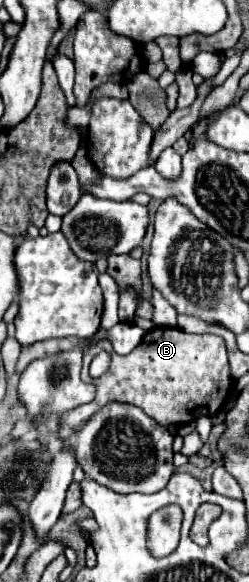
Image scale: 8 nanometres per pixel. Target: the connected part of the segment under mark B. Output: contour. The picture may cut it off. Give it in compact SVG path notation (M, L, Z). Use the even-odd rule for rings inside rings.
M154 327L146 333L144 341L128 355L118 355L112 351L112 345L108 339L78 339L78 337L66 337L66 339L50 339L42 343L34 343L26 349L22 349L20 363L30 363L36 357L46 357L62 351L70 351L82 347L84 361L82 371L88 383L96 387L96 397L80 405L76 409L70 409L60 415L60 430L63 437L68 437L74 427L82 425L82 421L88 421L94 411L98 411L102 405L110 401L122 401L138 405L144 413L148 413L154 421L158 421L162 427L166 425L184 425L190 423L202 415L216 415L216 411L222 407L230 387L232 377L228 373L228 357L226 357L226 345L222 337L218 335L192 335L182 329L162 329ZM108 351L112 355L112 367L98 379L92 379L88 375L90 361L100 353Z

